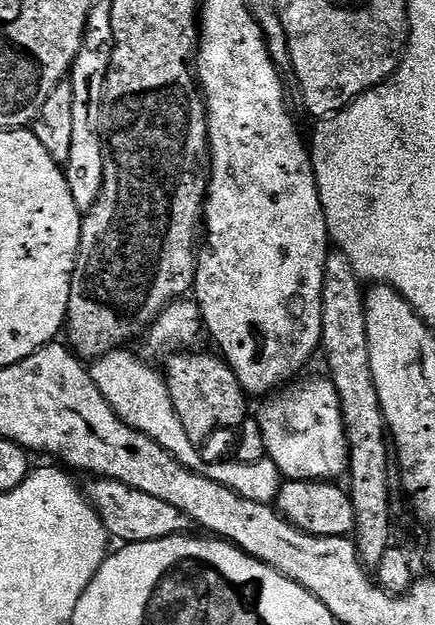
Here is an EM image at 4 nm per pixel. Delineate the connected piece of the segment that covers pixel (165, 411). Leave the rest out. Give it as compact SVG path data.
M124 348L112 350L108 354L103 354L100 358L95 359L90 366L94 384L98 384L98 392L102 392L104 399L112 406L113 412L127 426L133 426L138 432L153 438L159 446L166 448L166 452L170 452L186 468L190 468L218 484L222 484L226 488L230 488L235 494L242 495L246 500L267 502L269 504L275 503L282 485L282 475L271 459L266 456L254 464L246 464L235 460L229 460L229 462L204 462L203 456L196 451L199 450L197 443L192 442L190 436L186 436L186 428L182 428L182 420L178 420L178 412L174 412L174 404L170 400L170 392L168 391L165 375L161 371L159 374L154 367L147 366L146 363L135 358L134 355L127 354L126 351L127 349Z

